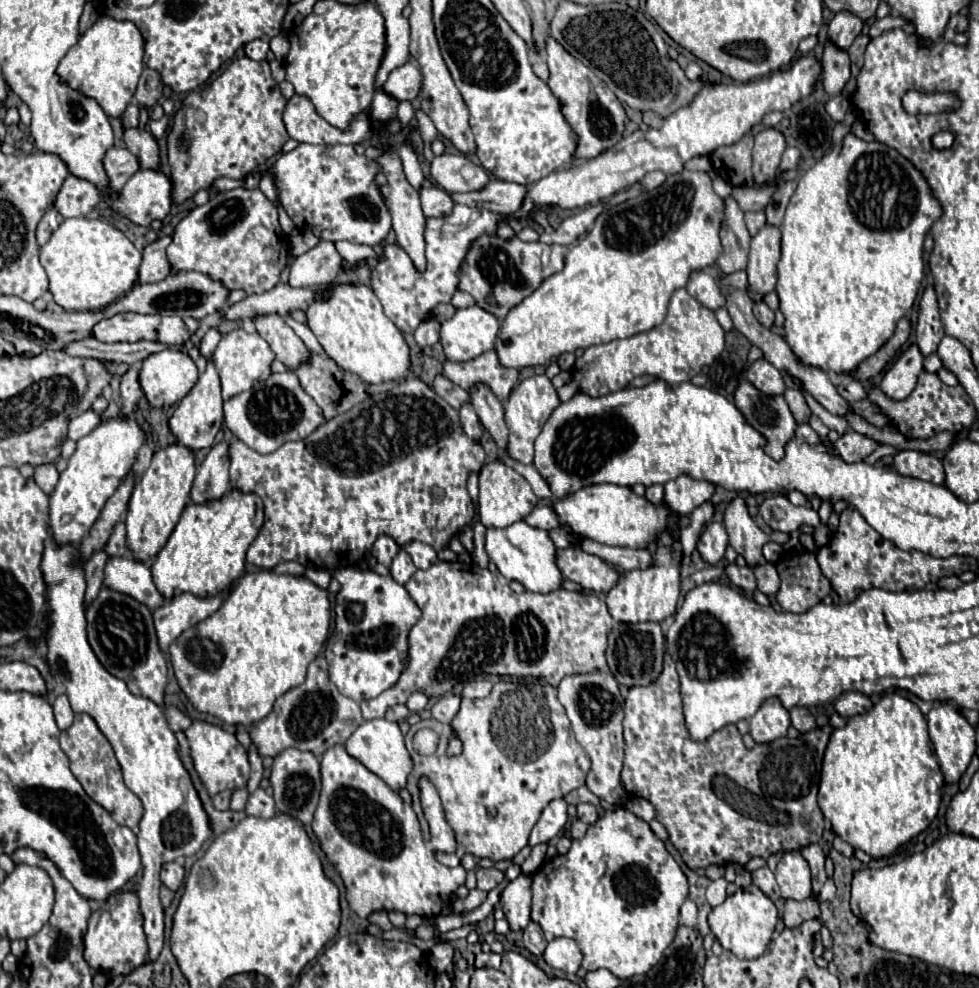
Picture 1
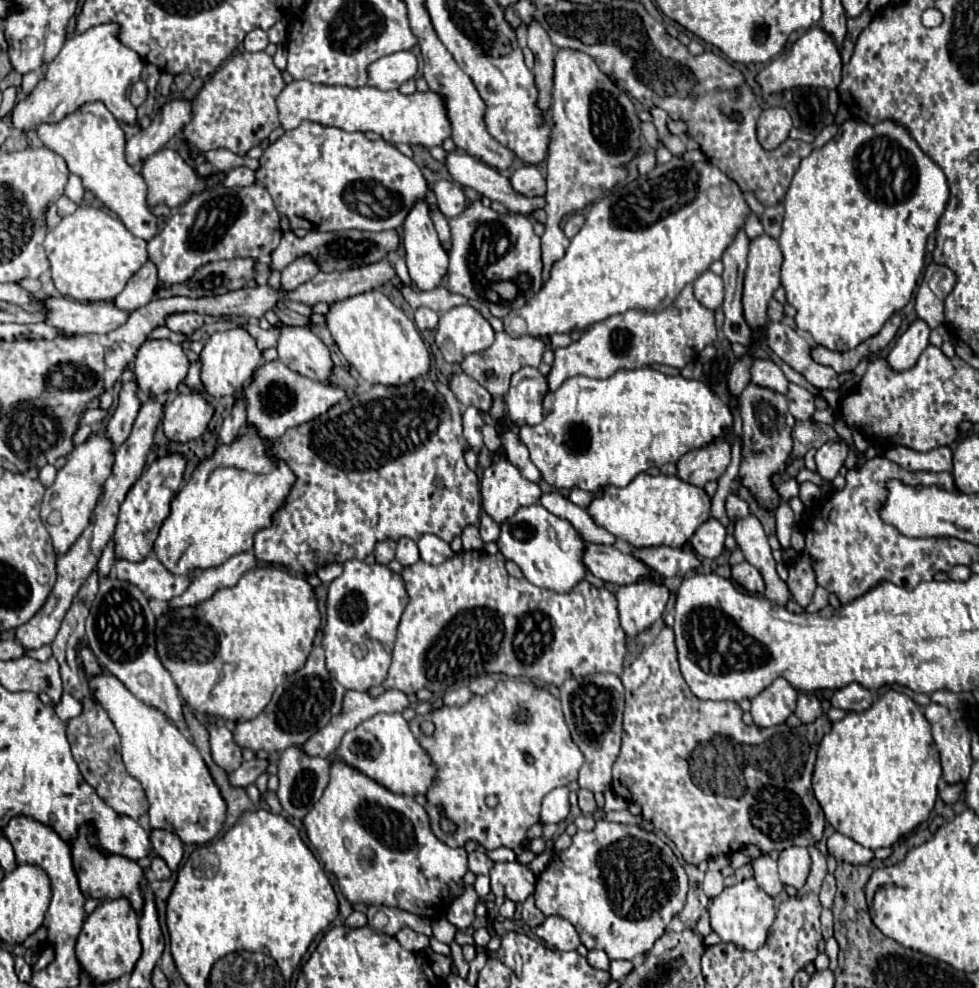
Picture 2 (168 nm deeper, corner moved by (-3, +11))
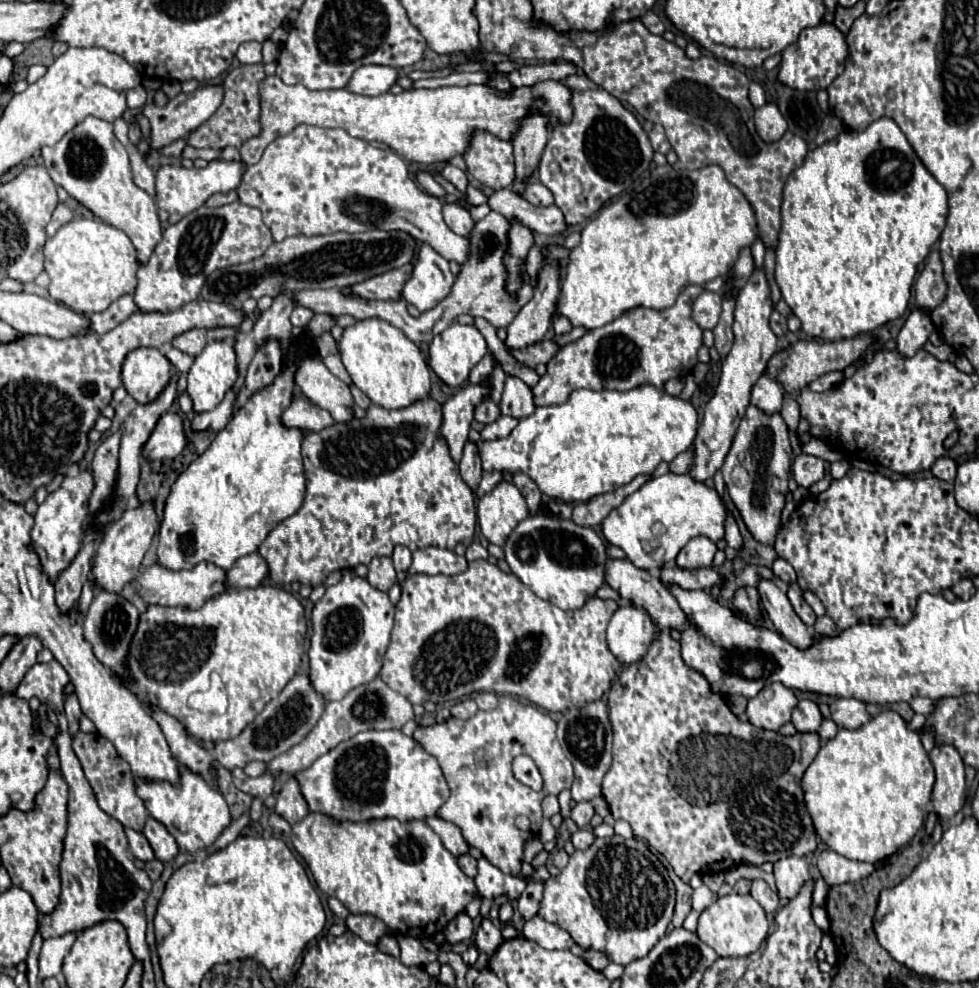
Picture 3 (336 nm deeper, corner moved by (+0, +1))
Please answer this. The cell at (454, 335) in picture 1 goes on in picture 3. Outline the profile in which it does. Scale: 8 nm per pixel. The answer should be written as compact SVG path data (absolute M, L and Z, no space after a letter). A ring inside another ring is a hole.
M453 323L435 335L429 345L429 365L449 387L459 387L479 359L487 353L487 343L475 325Z

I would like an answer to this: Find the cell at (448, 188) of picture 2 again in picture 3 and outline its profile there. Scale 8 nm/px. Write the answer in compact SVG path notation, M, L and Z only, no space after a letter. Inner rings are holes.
M445 203L443 205L443 219L445 219L445 223L449 225L451 231L455 231L457 235L463 235L463 237L469 237L471 229L475 225L469 211L465 211L463 207L459 207L455 203Z

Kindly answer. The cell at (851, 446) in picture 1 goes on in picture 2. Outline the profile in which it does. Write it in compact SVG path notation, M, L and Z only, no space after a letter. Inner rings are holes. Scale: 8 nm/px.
M844 439L824 443L816 451L816 467L818 467L818 473L826 481L832 481L840 473L842 465L844 465L844 459L848 457L848 453L850 453L850 443L846 443Z

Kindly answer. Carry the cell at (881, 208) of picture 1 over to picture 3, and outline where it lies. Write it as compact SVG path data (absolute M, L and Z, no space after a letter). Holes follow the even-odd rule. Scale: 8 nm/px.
M881 117L881 119L873 121L863 131L843 131L833 141L809 151L803 165L797 167L785 183L781 215L783 215L783 225L781 225L779 243L775 249L775 255L777 255L775 279L777 279L777 285L783 293L783 299L793 309L793 313L801 319L801 329L809 337L823 337L823 339L835 341L835 339L849 339L849 337L855 337L859 333L869 333L869 331L885 325L887 321L901 317L905 313L905 309L909 305L911 285L913 285L913 279L917 273L917 265L929 255L931 245L935 245L935 241L939 239L939 235L945 227L947 193L941 187L941 183L919 161L919 157L915 155L913 147L909 145L909 141L903 135L903 131L899 129L899 125L889 117Z

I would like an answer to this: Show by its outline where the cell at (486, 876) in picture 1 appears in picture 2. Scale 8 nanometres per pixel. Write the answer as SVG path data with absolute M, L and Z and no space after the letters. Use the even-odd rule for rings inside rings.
M474 851L468 855L468 869L474 875L490 875L492 867L494 867L494 861L484 851Z

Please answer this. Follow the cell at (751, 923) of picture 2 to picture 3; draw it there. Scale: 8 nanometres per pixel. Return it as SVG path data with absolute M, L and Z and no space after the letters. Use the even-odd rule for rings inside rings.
M729 893L711 903L701 915L697 923L697 935L703 943L707 943L719 957L745 957L759 949L763 939L767 937L769 921L765 917L763 907L751 895Z

